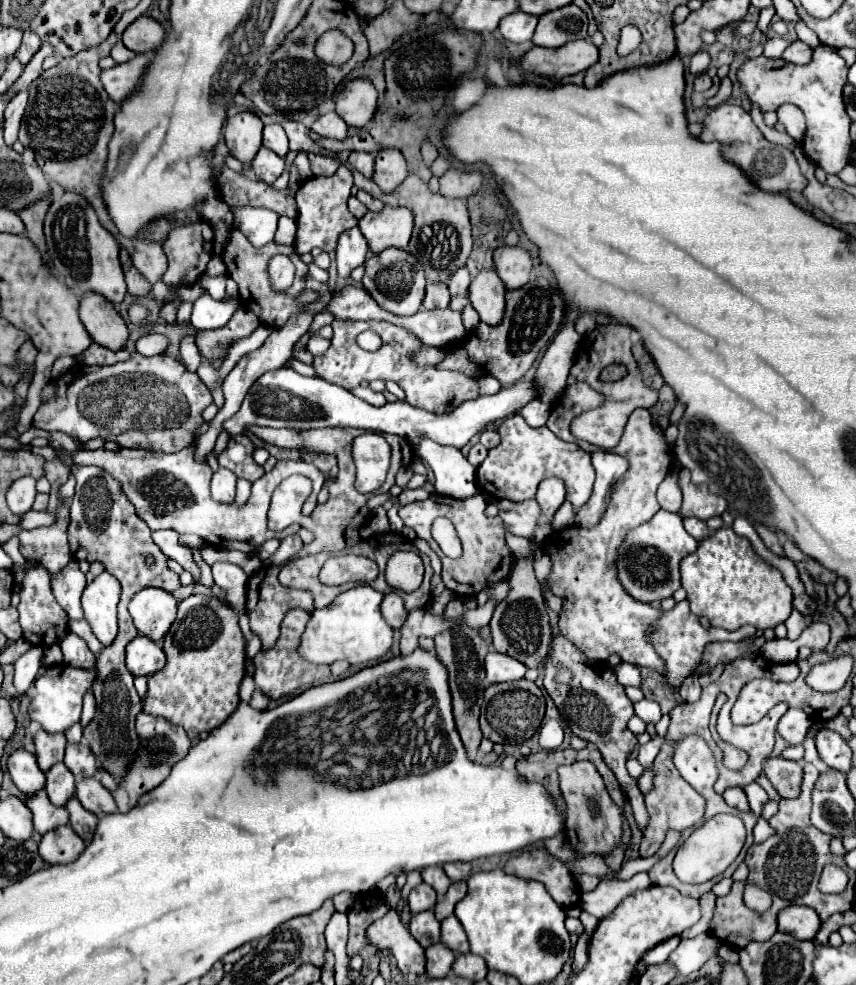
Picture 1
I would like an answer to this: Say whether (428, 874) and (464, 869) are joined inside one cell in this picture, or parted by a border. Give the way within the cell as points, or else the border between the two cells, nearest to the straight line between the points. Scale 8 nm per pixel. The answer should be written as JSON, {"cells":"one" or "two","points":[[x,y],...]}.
{"cells":"two","points":[[443,867],[444,872],[446,872],[451,882]]}

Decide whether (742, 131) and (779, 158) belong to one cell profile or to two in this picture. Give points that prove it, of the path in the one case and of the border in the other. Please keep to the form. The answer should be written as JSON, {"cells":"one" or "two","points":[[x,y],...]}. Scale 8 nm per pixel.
{"cells":"one","points":[[759,145]]}

